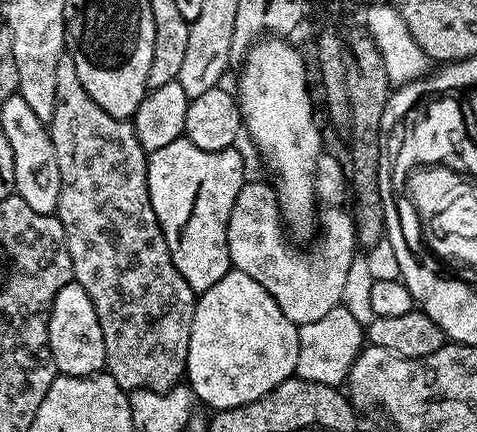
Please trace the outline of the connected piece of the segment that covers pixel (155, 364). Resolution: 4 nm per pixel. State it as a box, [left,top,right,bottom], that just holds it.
[48,51,198,393]

